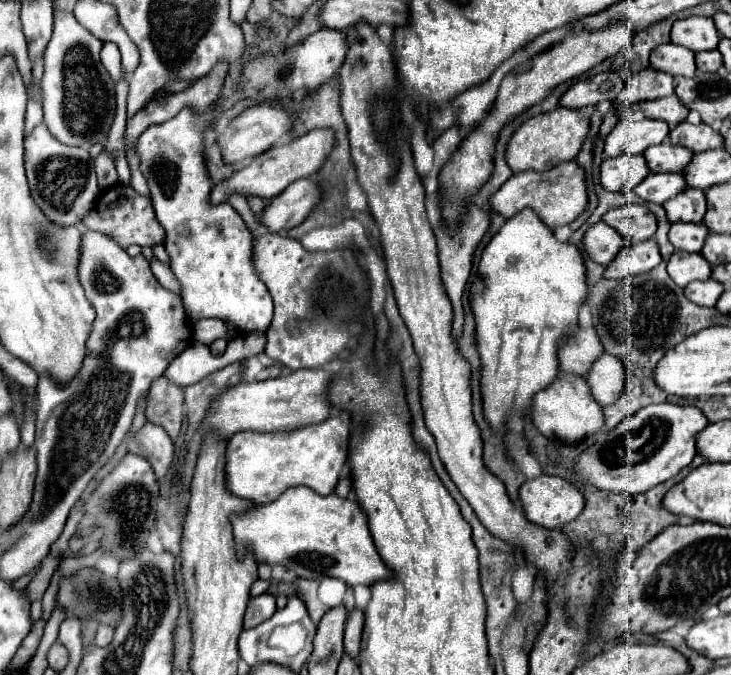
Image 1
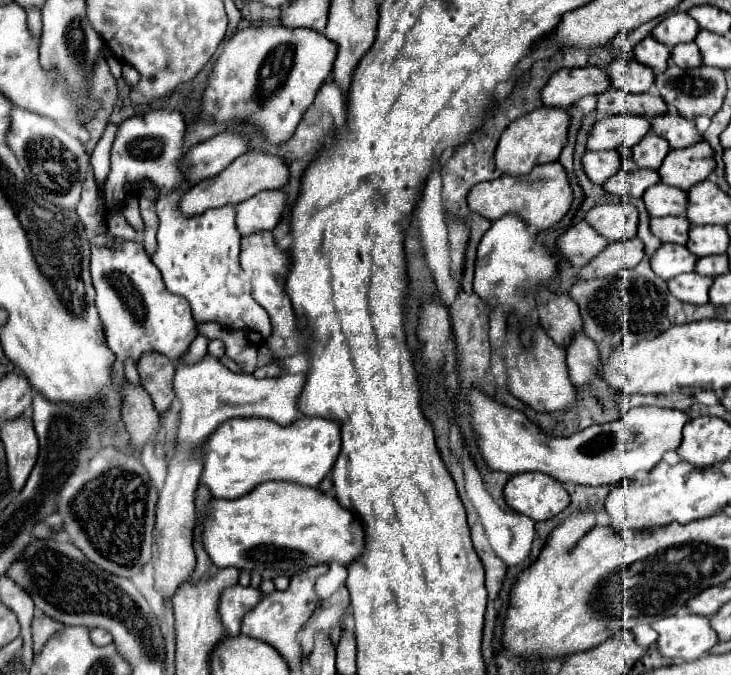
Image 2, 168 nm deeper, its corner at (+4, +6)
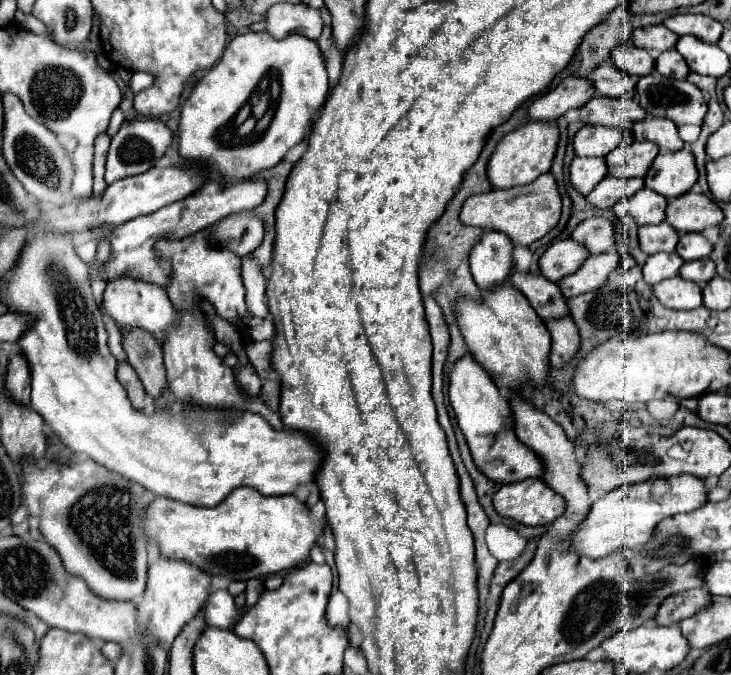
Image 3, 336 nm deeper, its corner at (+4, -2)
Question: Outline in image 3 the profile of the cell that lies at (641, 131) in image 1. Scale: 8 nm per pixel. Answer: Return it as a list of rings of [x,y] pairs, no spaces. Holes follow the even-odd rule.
[[[582,126],[574,136],[576,156],[606,156],[628,136],[622,128],[606,128],[606,126]]]

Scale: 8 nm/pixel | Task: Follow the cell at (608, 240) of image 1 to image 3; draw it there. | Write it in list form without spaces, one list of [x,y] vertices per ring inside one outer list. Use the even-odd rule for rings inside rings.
[[[572,238],[558,240],[548,246],[548,250],[540,258],[542,276],[552,282],[558,282],[562,280],[562,276],[574,274],[588,256],[590,252],[586,250],[586,246],[576,244]]]

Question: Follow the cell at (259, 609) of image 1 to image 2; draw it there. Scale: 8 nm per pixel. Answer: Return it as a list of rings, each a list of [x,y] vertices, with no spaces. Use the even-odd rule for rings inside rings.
[[[240,584],[226,588],[220,594],[220,602],[218,602],[218,616],[222,620],[224,630],[230,636],[238,636],[240,634],[240,622],[244,618],[246,612],[250,612],[258,600],[262,598],[262,592],[258,588],[244,588]]]

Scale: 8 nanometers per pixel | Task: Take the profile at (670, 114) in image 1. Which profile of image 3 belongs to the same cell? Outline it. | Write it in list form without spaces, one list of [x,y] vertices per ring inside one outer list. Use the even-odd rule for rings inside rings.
[[[594,96],[582,108],[582,122],[584,124],[600,124],[600,126],[624,126],[644,120],[648,114],[636,100],[630,98],[604,98]]]

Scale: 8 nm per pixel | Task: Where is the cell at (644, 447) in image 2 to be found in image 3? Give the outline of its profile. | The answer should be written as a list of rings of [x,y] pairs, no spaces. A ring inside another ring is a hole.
[[[470,354],[458,360],[452,376],[452,392],[448,390],[452,410],[456,414],[458,426],[462,428],[466,442],[470,442],[470,452],[478,470],[498,484],[518,482],[526,478],[542,478],[546,472],[544,462],[534,454],[526,444],[520,444],[514,432],[514,414],[508,404],[508,398],[496,388],[484,368],[478,368]]]

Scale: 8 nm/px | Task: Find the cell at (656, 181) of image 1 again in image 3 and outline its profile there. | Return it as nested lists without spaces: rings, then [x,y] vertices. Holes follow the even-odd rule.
[[[606,176],[588,196],[586,200],[596,208],[612,208],[618,200],[634,196],[638,190],[644,188],[642,178],[616,178]]]

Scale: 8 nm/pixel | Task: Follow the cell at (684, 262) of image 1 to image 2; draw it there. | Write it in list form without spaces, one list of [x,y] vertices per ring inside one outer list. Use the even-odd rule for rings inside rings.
[[[662,244],[650,258],[650,266],[656,276],[670,280],[682,272],[694,272],[698,256],[694,256],[686,246],[680,244]]]

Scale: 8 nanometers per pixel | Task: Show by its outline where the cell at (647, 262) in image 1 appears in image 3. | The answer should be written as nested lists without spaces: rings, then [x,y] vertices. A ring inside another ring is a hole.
[[[610,250],[604,254],[590,256],[580,266],[578,272],[562,278],[560,290],[566,298],[574,298],[574,296],[598,290],[606,282],[606,278],[610,276],[610,272],[620,268],[620,264],[622,264],[622,256],[618,254],[618,250]]]

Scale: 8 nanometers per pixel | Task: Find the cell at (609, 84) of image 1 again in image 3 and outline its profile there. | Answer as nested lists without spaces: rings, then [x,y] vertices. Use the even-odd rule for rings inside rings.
[[[566,76],[556,88],[538,96],[530,104],[528,116],[530,120],[552,122],[572,108],[582,108],[592,96],[594,96],[594,84],[590,80],[578,76]]]

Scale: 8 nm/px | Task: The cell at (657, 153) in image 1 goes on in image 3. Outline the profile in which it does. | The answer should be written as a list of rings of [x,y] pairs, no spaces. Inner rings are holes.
[[[624,142],[606,156],[606,164],[612,176],[644,178],[656,156],[658,146],[654,142],[632,142],[632,144]]]

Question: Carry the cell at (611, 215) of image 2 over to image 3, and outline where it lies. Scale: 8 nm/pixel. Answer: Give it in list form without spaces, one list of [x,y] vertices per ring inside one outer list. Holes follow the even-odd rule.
[[[588,218],[576,226],[572,232],[572,238],[580,244],[584,244],[590,254],[602,254],[614,248],[616,244],[616,226],[608,218]]]

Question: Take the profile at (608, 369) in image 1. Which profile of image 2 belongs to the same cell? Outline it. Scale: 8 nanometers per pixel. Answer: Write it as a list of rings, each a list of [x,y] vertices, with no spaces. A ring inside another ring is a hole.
[[[576,332],[564,350],[566,350],[566,366],[572,384],[574,386],[588,384],[590,378],[596,376],[600,364],[596,344],[584,332]]]

